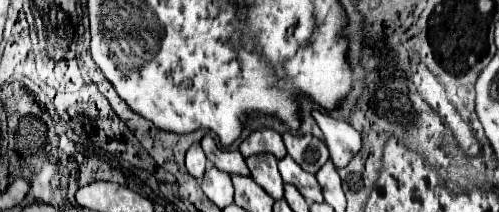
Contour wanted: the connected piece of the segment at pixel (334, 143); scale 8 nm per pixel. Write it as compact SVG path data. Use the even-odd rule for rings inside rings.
M317 109L311 111L311 115L325 135L325 143L329 147L331 161L335 163L335 167L345 167L349 163L349 159L361 149L361 135L347 121L335 119Z

